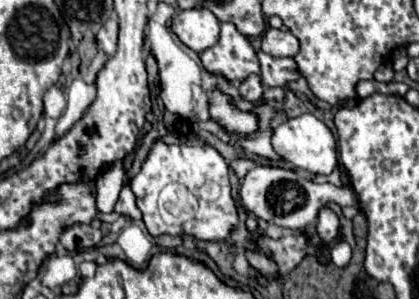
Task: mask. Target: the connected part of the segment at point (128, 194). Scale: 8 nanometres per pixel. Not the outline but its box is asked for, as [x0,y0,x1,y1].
[115,180,142,220]

